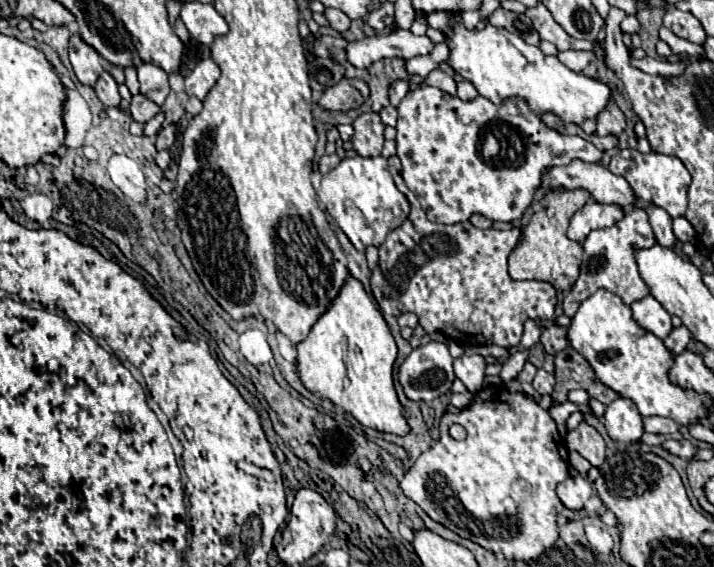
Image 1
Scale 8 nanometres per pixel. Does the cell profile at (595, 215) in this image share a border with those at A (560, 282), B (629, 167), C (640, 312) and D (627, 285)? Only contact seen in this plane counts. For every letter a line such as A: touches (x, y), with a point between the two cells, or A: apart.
A: touches (571, 220)
B: apart
C: apart
D: touches (604, 227)

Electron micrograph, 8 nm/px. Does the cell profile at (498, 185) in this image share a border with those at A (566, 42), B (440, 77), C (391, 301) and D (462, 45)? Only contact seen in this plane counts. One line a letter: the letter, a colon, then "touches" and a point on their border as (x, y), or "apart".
A: apart
B: touches (440, 89)
C: touches (419, 202)
D: touches (511, 98)

